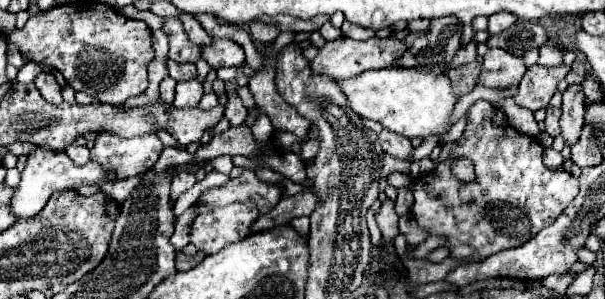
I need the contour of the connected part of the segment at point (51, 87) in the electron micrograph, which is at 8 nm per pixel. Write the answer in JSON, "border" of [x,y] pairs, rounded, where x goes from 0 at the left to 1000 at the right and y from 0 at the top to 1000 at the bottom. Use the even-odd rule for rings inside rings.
{"border":[[[66,241],[60,254],[56,281],[60,281],[63,308],[73,321],[76,341],[83,341],[83,348],[99,348],[102,341],[102,301],[99,301],[99,288],[96,288],[96,274],[93,274],[93,261],[86,247]]]}

